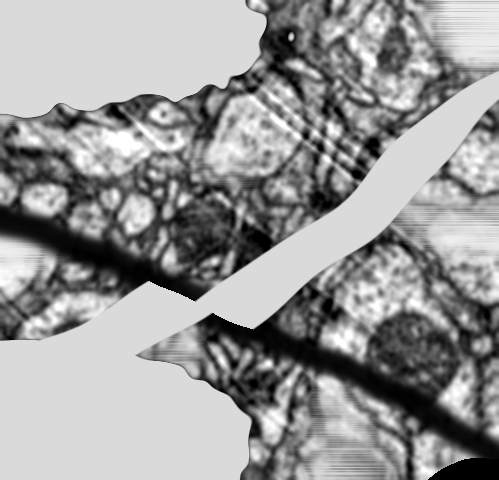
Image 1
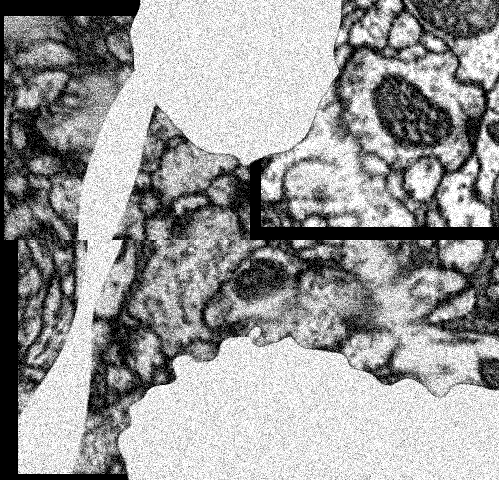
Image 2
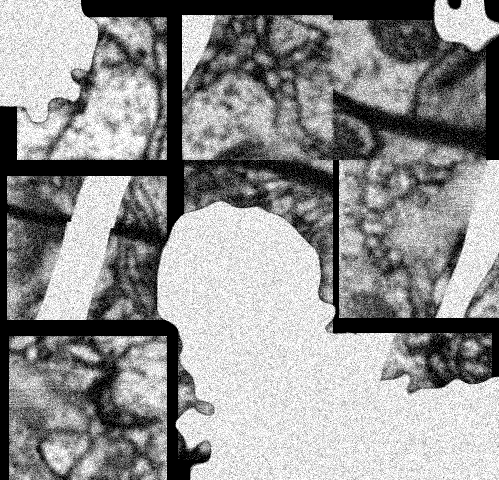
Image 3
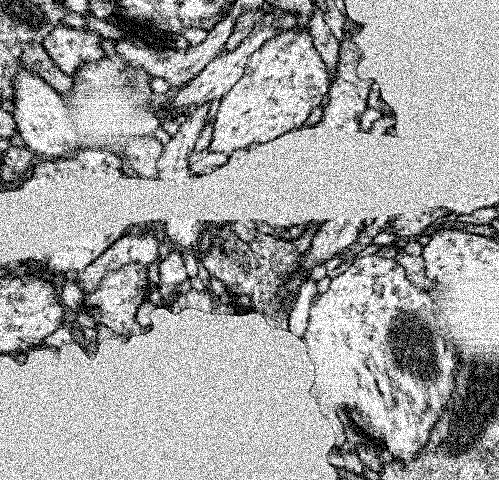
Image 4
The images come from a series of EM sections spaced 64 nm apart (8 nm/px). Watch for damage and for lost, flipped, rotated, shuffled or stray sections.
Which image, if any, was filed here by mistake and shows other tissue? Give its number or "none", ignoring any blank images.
2

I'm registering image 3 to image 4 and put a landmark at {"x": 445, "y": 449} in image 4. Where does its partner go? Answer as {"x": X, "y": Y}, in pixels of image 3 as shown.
{"x": 429, "y": 103}

